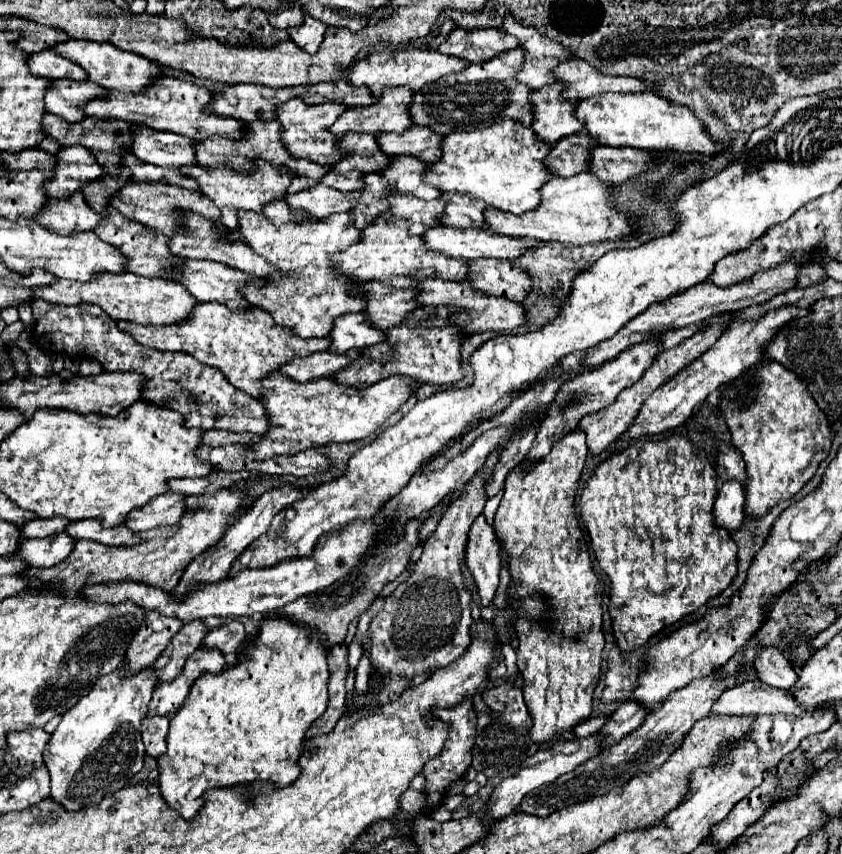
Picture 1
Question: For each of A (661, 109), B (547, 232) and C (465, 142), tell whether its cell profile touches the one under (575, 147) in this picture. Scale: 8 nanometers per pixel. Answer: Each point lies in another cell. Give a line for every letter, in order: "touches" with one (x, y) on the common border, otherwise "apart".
A: touches (591, 136)
B: touches (569, 176)
C: touches (543, 162)

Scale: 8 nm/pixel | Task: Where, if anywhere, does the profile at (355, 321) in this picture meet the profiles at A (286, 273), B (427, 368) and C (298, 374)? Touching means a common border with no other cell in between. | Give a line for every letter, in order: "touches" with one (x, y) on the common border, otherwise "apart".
A: touches (341, 315)
B: touches (374, 344)
C: touches (343, 351)

